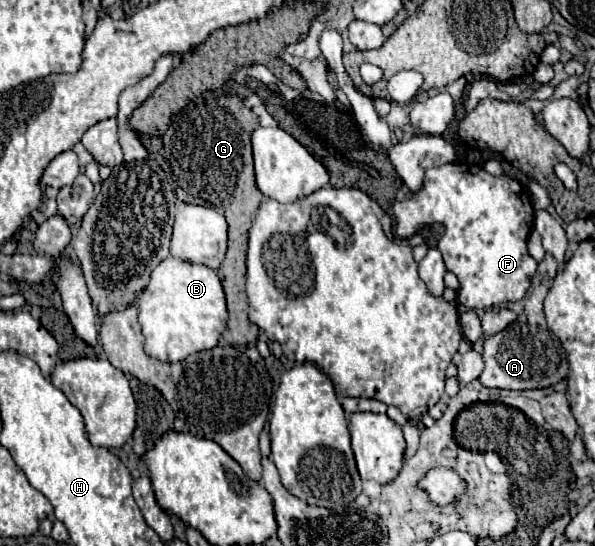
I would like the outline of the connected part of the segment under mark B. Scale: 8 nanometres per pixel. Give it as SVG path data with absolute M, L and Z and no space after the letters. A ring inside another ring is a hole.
M164 258L152 270L148 286L138 294L138 322L146 338L148 356L162 362L178 362L190 354L210 350L226 328L228 312L216 270L202 264L188 264L178 258Z

